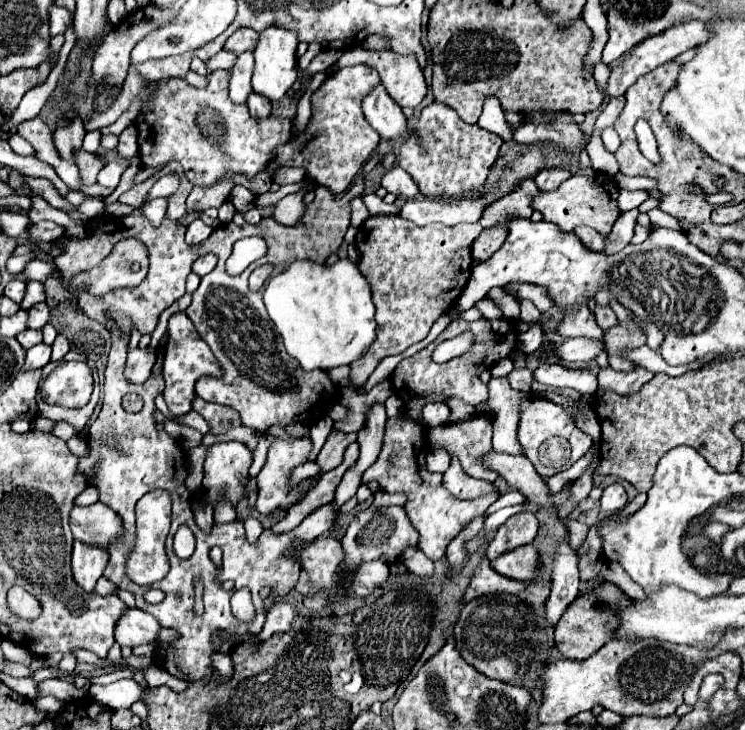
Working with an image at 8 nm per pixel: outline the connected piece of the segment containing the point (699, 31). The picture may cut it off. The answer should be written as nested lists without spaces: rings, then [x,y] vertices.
[[[692,20],[692,22],[684,22],[684,26],[672,26],[672,30],[664,30],[664,34],[656,34],[652,38],[646,38],[612,74],[608,80],[608,94],[614,96],[622,96],[628,86],[632,86],[642,74],[674,60],[676,56],[680,56],[682,52],[686,52],[692,46],[698,46],[700,42],[706,42],[708,38],[712,38],[712,30],[708,30],[708,24],[702,20]]]

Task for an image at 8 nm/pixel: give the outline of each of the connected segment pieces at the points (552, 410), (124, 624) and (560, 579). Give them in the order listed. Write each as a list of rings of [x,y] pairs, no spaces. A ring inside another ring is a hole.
[[[528,398],[522,406],[522,416],[520,416],[520,424],[518,424],[518,442],[522,444],[528,460],[534,464],[536,472],[544,478],[548,476],[554,476],[562,470],[568,470],[576,460],[580,460],[586,452],[590,450],[593,445],[593,440],[590,436],[586,436],[584,432],[576,430],[572,420],[568,418],[568,414],[556,406],[554,402],[546,400],[546,398]],[[556,438],[562,438],[570,444],[570,458],[558,466],[558,456],[556,456],[556,448],[550,444],[552,440]]]
[[[130,608],[116,624],[116,642],[120,646],[142,646],[142,644],[154,644],[162,626],[156,622],[154,616],[148,612],[142,612],[138,608]]]
[[[566,540],[558,546],[558,554],[554,558],[554,572],[552,572],[552,590],[546,602],[547,627],[555,627],[558,618],[566,610],[568,602],[576,598],[578,594],[578,564],[576,564],[576,554],[568,546]]]

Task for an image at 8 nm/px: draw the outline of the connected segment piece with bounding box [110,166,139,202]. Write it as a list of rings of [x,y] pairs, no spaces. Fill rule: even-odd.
[[[130,166],[123,173],[120,183],[115,191],[110,194],[110,202],[116,202],[121,194],[129,190],[133,186],[133,178],[139,171],[139,167]]]

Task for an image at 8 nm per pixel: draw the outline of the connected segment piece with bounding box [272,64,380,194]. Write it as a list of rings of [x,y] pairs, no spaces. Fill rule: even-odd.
[[[358,64],[334,70],[320,90],[312,94],[312,118],[304,132],[294,134],[292,140],[276,150],[272,162],[280,166],[304,166],[308,176],[318,184],[330,188],[334,194],[346,190],[360,168],[372,158],[380,144],[380,136],[368,124],[362,112],[362,100],[380,84],[380,76],[370,66]]]

